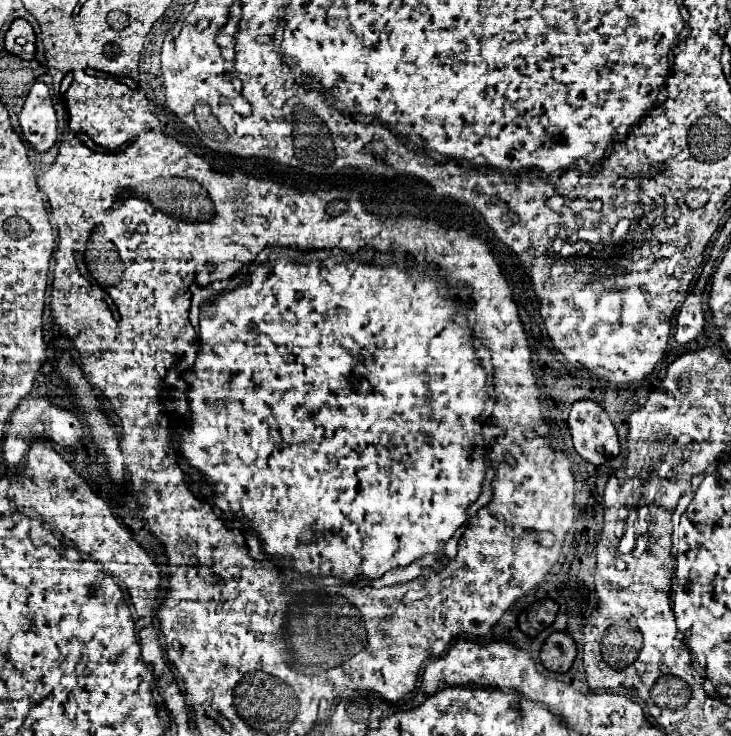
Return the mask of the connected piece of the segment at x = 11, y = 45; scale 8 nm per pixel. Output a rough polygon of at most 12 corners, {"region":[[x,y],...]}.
{"region":[[18,18],[6,32],[6,50],[30,60],[36,36],[32,26]]}

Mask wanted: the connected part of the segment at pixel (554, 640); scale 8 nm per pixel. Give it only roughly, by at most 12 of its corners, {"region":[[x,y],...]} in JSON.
{"region":[[566,632],[546,638],[540,660],[552,672],[566,672],[576,644]]}

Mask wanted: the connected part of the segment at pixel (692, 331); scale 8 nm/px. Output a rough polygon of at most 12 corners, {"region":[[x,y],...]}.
{"region":[[704,290],[684,300],[674,340],[692,342],[704,330]]}

